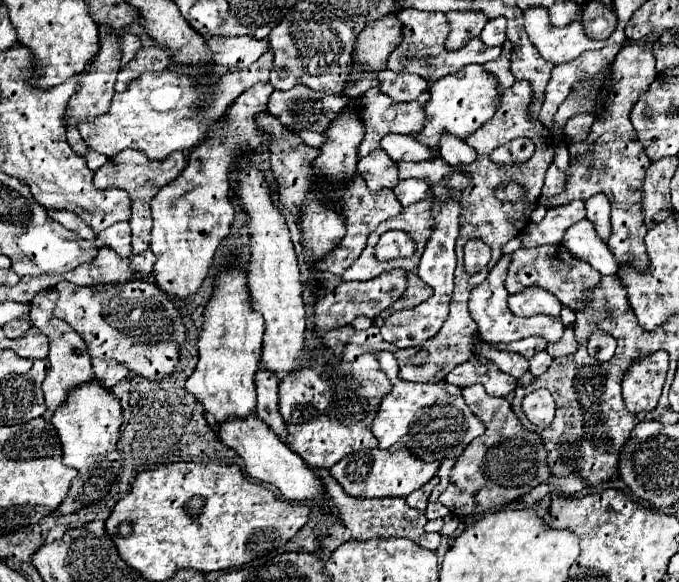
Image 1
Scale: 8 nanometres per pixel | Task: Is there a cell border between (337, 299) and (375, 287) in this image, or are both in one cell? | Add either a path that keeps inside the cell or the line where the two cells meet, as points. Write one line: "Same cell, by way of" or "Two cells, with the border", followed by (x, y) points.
Same cell, by way of (355, 289)

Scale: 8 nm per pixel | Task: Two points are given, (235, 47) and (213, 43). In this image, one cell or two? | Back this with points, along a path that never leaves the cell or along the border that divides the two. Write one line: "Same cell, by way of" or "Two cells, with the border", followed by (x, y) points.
Same cell, by way of (225, 49)

